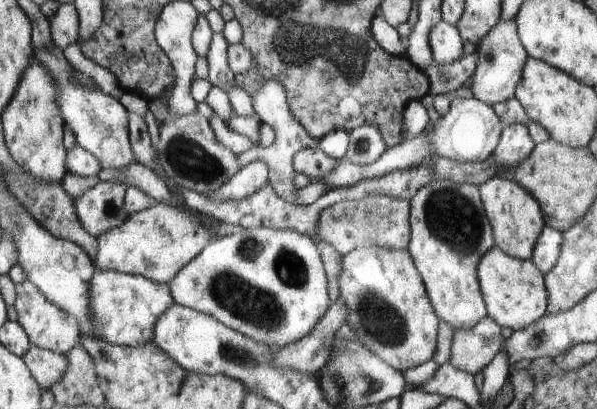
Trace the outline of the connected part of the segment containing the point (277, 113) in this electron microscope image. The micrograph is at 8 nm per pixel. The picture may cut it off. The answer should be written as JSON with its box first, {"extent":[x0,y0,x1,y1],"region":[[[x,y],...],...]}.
{"extent":[237,79,314,200],"region":[[[267,79],[261,89],[251,98],[253,111],[259,118],[260,124],[268,124],[275,132],[274,143],[266,148],[261,148],[258,145],[253,146],[249,151],[237,156],[237,162],[241,166],[249,165],[249,163],[264,162],[269,170],[269,183],[271,187],[281,194],[283,198],[288,200],[288,191],[297,189],[293,183],[295,169],[293,168],[293,157],[301,149],[310,148],[314,145],[314,140],[309,136],[309,133],[301,127],[301,123],[291,115],[289,105],[287,104],[287,93],[283,89],[283,85],[275,79]]]}

